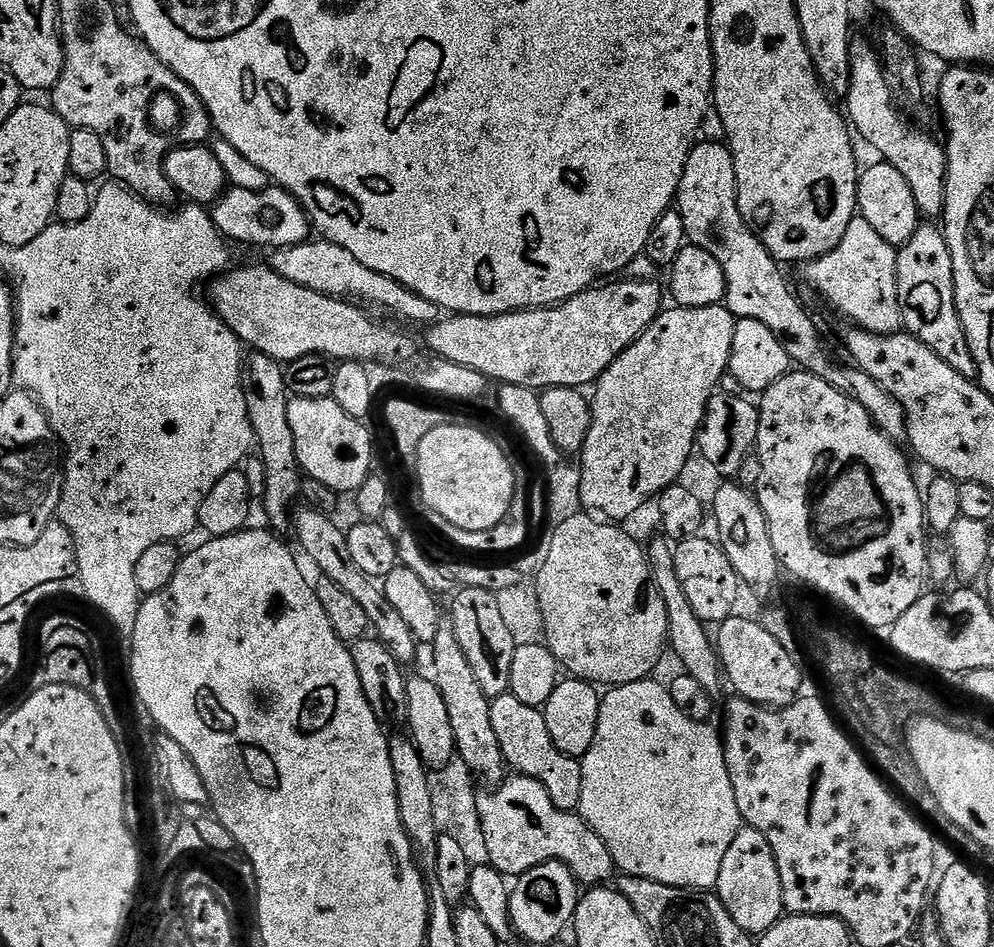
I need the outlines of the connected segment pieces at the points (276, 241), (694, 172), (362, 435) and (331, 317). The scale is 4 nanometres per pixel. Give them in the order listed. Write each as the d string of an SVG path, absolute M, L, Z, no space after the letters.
M269 186L260 192L229 187L211 205L210 215L212 224L229 241L257 244L260 248L268 248L267 250L302 244L310 236L310 221L304 213L304 207L279 186Z
M701 139L692 148L686 162L686 170L682 174L682 182L676 191L675 211L682 214L682 222L686 226L686 234L691 243L697 244L706 254L711 254L722 266L722 274L726 274L726 295L723 305L736 320L753 320L762 322L778 342L786 350L793 365L803 371L822 378L822 382L830 382L842 394L854 398L870 414L876 429L895 444L903 445L908 439L906 418L899 402L870 374L866 374L855 366L843 368L828 353L824 340L820 337L820 328L808 317L806 309L794 293L788 292L788 280L784 277L781 265L766 250L763 242L754 235L748 223L738 210L736 197L736 175L734 174L734 158L727 143L718 140Z
M292 396L288 402L288 413L290 431L294 433L296 463L301 473L309 480L322 482L322 486L338 494L355 494L373 471L369 425L346 414L346 410L342 410L342 406L338 406L331 396Z
M252 264L249 268L236 268L225 271L211 281L207 299L217 316L234 330L241 345L251 351L266 354L272 360L287 362L303 356L329 356L333 362L359 360L371 362L377 366L388 364L404 364L416 352L416 344L400 328L391 328L380 320L371 320L355 303L344 298L327 296L318 290L310 290L306 286L298 286L298 282L290 282L282 278L271 268L260 264Z

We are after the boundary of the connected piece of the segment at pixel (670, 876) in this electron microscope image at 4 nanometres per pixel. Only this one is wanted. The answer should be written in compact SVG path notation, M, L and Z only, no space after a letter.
M656 678L617 684L603 693L594 744L580 760L582 798L578 815L606 842L613 865L623 875L650 878L675 888L715 889L722 858L738 838L742 821L726 766L724 741L712 726L682 714L678 702Z

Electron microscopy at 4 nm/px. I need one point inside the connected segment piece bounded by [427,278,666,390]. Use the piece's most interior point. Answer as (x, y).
(572, 343)

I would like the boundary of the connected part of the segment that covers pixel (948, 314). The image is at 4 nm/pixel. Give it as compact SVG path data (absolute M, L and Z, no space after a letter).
M932 222L921 223L908 244L899 245L896 254L896 281L900 319L909 336L917 336L930 346L942 362L954 366L958 374L976 376L974 354L968 345L960 315L956 309L954 294L954 262L950 258L950 246L939 227Z

